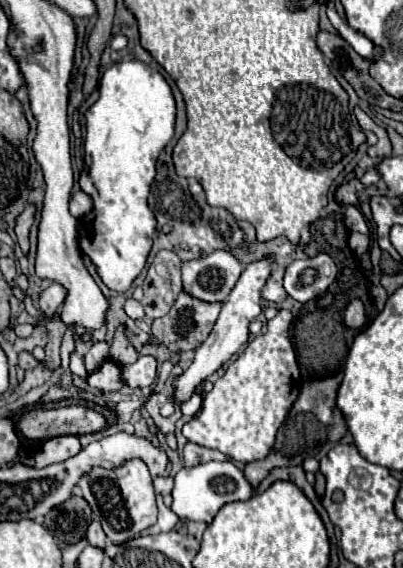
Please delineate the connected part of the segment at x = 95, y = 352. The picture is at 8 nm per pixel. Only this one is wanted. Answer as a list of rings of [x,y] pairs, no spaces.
[[[103,326],[101,329],[95,330],[92,334],[96,334],[93,339],[94,344],[87,352],[87,355],[85,355],[87,373],[93,373],[93,371],[97,371],[97,369],[101,367],[101,363],[109,356],[110,349],[110,344],[105,342],[102,338],[102,336],[106,334],[106,327]]]

